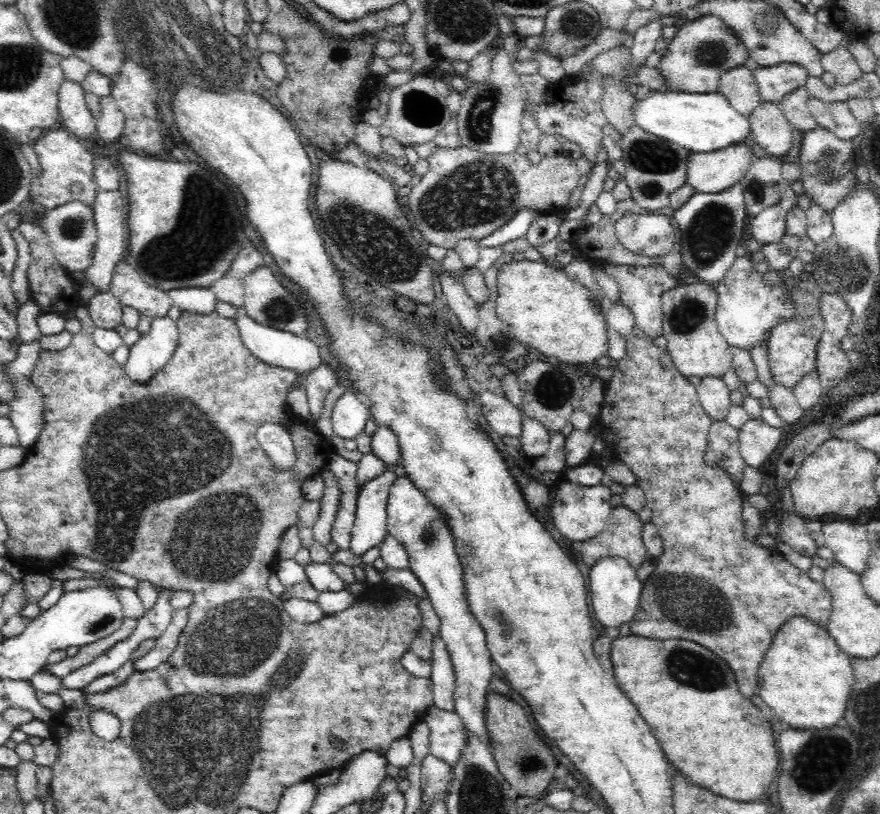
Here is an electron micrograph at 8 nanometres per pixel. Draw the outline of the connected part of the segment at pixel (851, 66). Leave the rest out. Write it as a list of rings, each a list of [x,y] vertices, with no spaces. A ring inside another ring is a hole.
[[[841,44],[830,52],[821,53],[820,60],[823,69],[834,76],[837,86],[841,89],[851,88],[853,82],[864,73],[846,44]]]

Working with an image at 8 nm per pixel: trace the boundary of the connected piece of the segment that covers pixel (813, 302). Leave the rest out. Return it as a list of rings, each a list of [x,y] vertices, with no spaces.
[[[804,271],[796,279],[796,286],[792,291],[796,307],[795,318],[774,328],[768,338],[768,361],[774,383],[793,390],[803,376],[816,370],[816,348],[825,326],[820,312],[824,293],[812,273]]]

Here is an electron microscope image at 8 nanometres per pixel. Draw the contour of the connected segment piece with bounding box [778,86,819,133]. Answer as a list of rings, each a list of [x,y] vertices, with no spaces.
[[[800,86],[789,92],[778,103],[789,124],[800,132],[815,131],[818,127],[808,108],[808,99],[811,96],[804,86]]]

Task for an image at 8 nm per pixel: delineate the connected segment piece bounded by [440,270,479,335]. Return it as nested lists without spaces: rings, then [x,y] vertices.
[[[441,271],[440,282],[447,304],[460,321],[461,328],[474,335],[479,324],[479,306],[466,292],[462,280],[455,278],[449,271]]]

